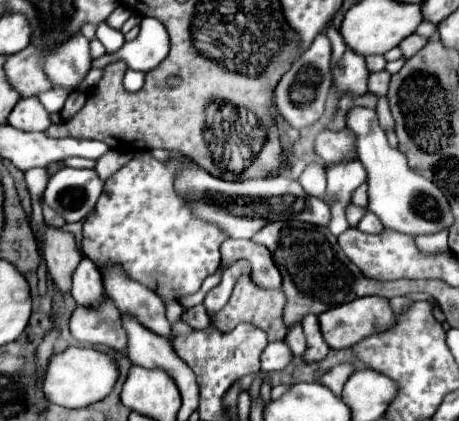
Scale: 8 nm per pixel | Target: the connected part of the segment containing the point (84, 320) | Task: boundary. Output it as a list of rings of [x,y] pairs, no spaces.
[[[107,301],[99,309],[75,309],[69,321],[71,335],[89,345],[105,345],[113,351],[125,353],[127,335],[121,327],[119,309]]]

